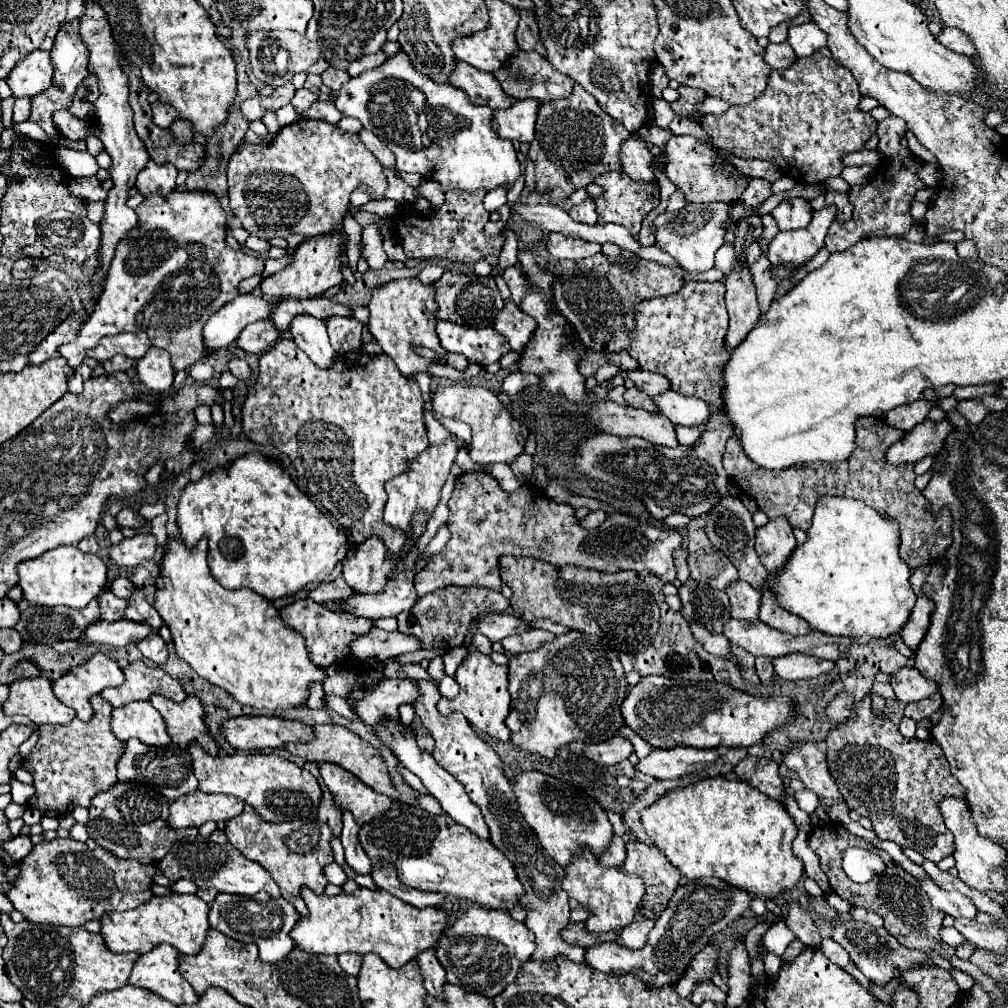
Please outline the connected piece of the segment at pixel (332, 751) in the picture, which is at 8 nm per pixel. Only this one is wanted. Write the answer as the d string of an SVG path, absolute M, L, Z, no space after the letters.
M316 725L314 727L314 735L316 735L316 739L312 743L304 743L304 745L290 743L290 745L286 745L286 749L292 755L298 755L298 757L302 757L306 761L314 761L314 763L330 761L330 763L336 763L336 765L344 767L346 771L354 773L360 781L364 781L374 791L384 793L384 795L388 795L392 799L398 799L398 791L392 785L392 779L390 779L390 773L386 769L384 759L370 743L364 743L356 733L352 733L350 729L340 727L340 725Z

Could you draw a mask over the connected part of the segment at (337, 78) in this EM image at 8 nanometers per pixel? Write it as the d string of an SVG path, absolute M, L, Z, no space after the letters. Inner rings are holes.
M326 69L324 73L322 73L322 81L324 81L324 85L328 85L330 89L334 89L334 91L338 91L346 81L350 79L350 75L346 73L346 71L338 71L338 69Z

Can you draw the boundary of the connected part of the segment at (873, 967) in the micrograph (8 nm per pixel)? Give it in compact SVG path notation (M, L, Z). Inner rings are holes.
M856 919L836 921L832 925L830 935L834 941L838 941L850 953L850 959L856 963L856 967L878 985L884 985L888 979L894 977L894 973L892 973L894 967L898 967L900 971L906 971L912 965L932 965L932 961L922 951L904 947L884 927L872 927L864 921L856 921Z

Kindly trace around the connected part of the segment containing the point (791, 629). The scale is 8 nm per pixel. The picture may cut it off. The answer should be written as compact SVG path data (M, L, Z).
M768 589L762 595L762 605L760 605L760 621L766 623L772 629L778 629L782 633L790 633L790 635L806 635L812 629L808 627L808 623L804 623L804 619L788 613L786 609L778 607L774 603L774 597L768 593Z

